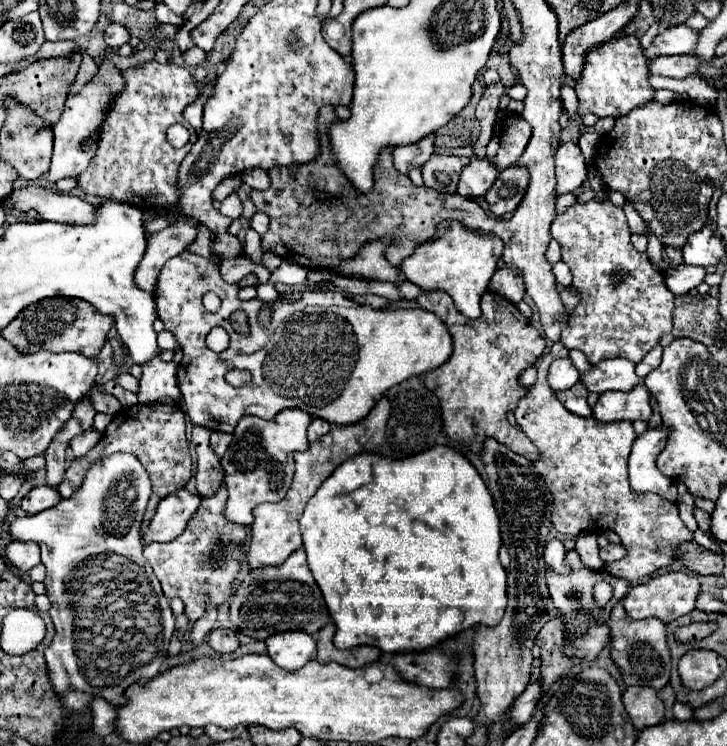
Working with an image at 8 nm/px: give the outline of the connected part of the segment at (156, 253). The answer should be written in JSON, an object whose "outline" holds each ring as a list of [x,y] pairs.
{"outline":[[[176,222],[176,226],[150,234],[146,254],[136,268],[136,286],[152,294],[156,290],[156,278],[162,266],[176,254],[184,252],[194,236],[196,226],[192,226],[192,222]]]}

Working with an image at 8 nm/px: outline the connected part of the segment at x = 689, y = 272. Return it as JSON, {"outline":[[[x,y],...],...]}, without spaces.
{"outline":[[[680,264],[678,268],[666,270],[664,272],[664,280],[666,286],[676,294],[686,294],[692,288],[696,288],[706,276],[706,268],[704,266],[688,266],[688,264]]]}

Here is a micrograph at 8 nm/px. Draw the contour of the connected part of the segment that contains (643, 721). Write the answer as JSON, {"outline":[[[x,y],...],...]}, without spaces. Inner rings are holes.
{"outline":[[[628,686],[622,694],[622,702],[638,730],[664,722],[666,706],[652,686]]]}

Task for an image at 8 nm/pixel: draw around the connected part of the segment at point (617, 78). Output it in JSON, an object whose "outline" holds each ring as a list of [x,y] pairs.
{"outline":[[[614,36],[608,42],[592,48],[584,56],[584,68],[574,84],[578,96],[578,114],[592,112],[596,116],[622,116],[632,108],[642,106],[654,98],[654,90],[648,82],[648,58],[642,54],[636,36]]]}

